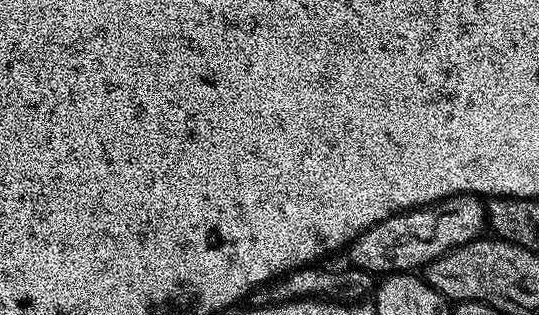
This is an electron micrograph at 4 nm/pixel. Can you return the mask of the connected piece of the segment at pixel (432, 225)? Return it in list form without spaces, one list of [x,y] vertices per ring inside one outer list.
[[[455,194],[451,198],[442,198],[441,201],[434,202],[431,206],[419,206],[416,210],[405,210],[401,214],[394,214],[385,220],[381,220],[376,226],[369,227],[369,229],[367,229],[361,237],[356,238],[355,241],[351,243],[349,247],[349,255],[351,254],[350,265],[360,270],[365,270],[372,276],[386,276],[396,272],[415,272],[420,268],[426,268],[430,266],[431,263],[436,262],[438,258],[441,257],[441,255],[447,254],[451,250],[461,248],[465,244],[469,244],[472,240],[474,240],[474,238],[484,237],[485,231],[487,229],[487,207],[485,205],[484,199],[474,194]]]

